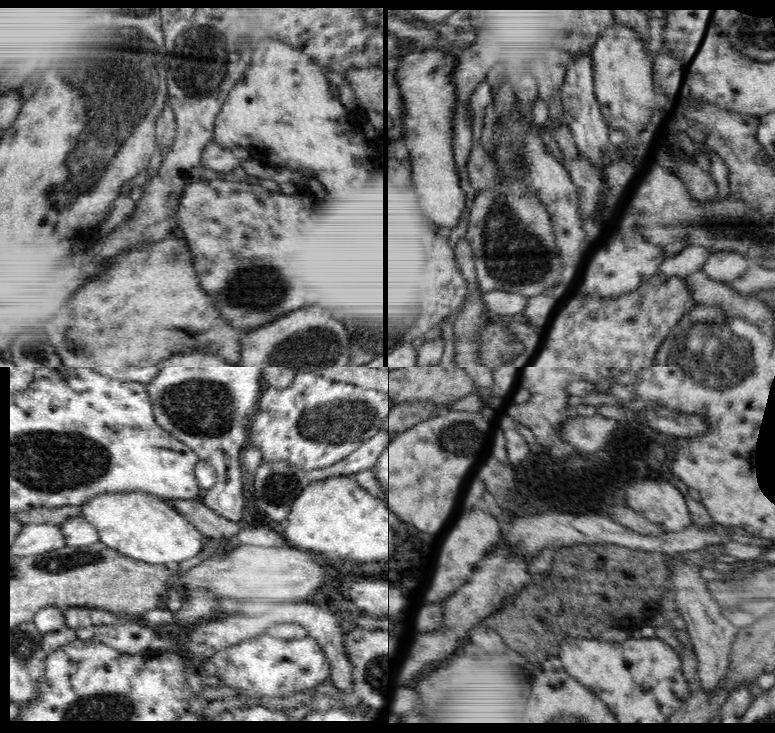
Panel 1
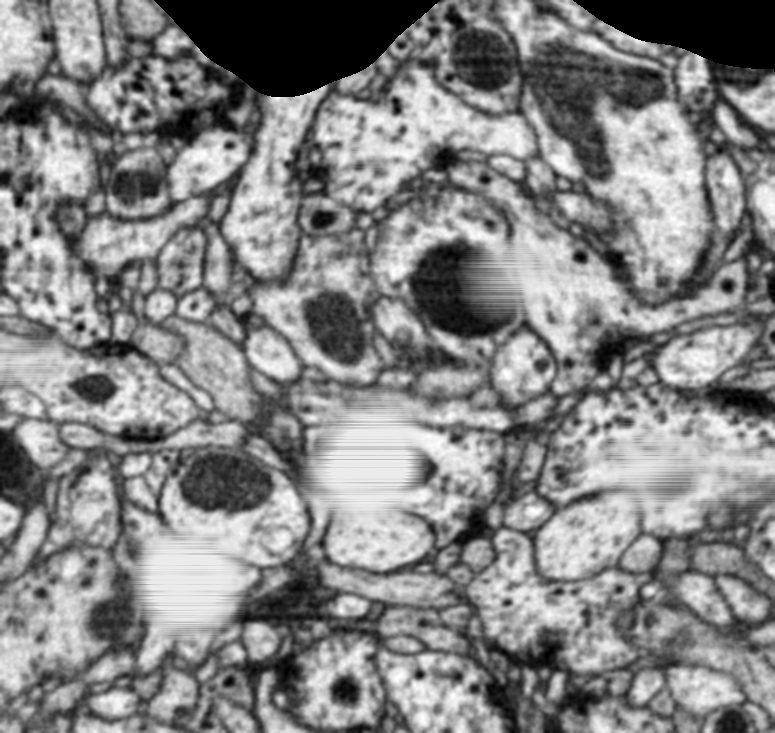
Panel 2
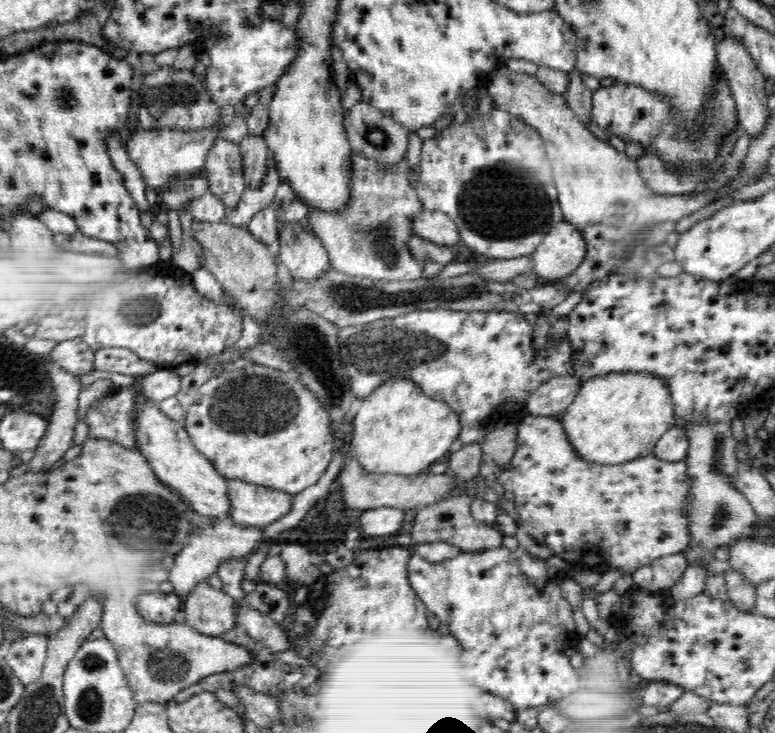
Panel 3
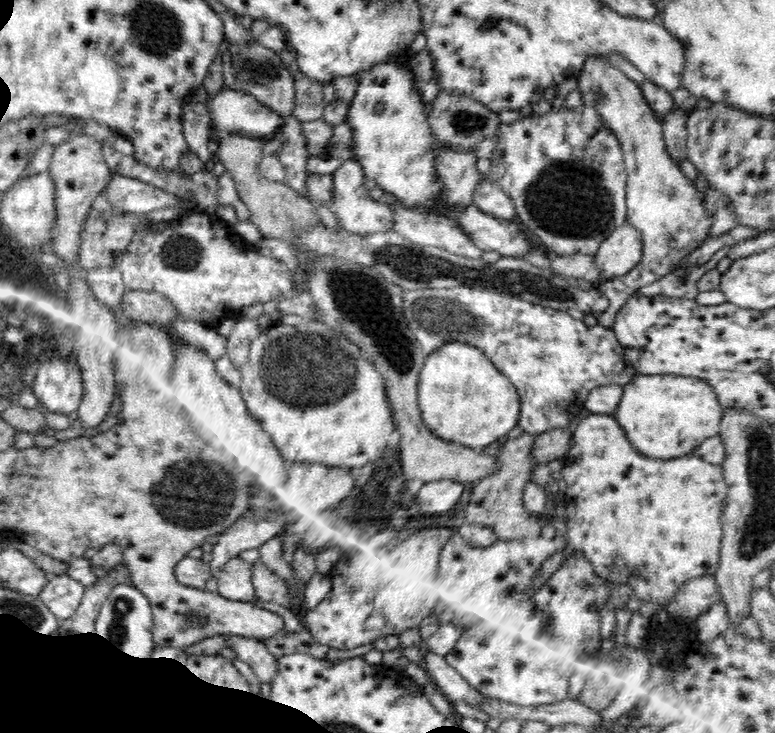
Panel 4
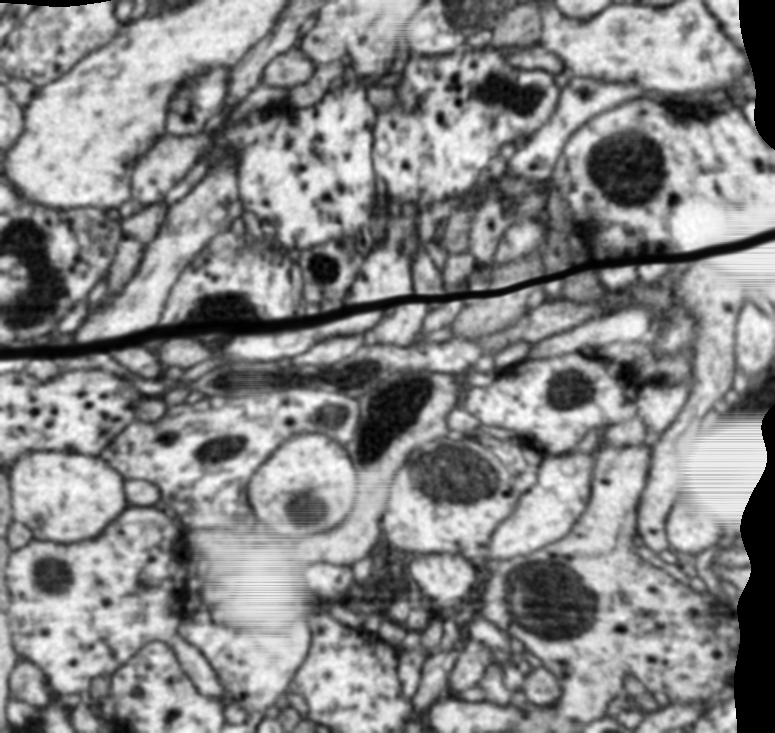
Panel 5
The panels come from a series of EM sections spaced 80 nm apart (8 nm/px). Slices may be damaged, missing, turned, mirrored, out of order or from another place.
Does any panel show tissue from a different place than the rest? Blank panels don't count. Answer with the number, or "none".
none

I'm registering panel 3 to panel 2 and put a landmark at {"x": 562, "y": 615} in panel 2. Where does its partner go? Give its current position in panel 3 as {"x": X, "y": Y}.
{"x": 602, "y": 503}

